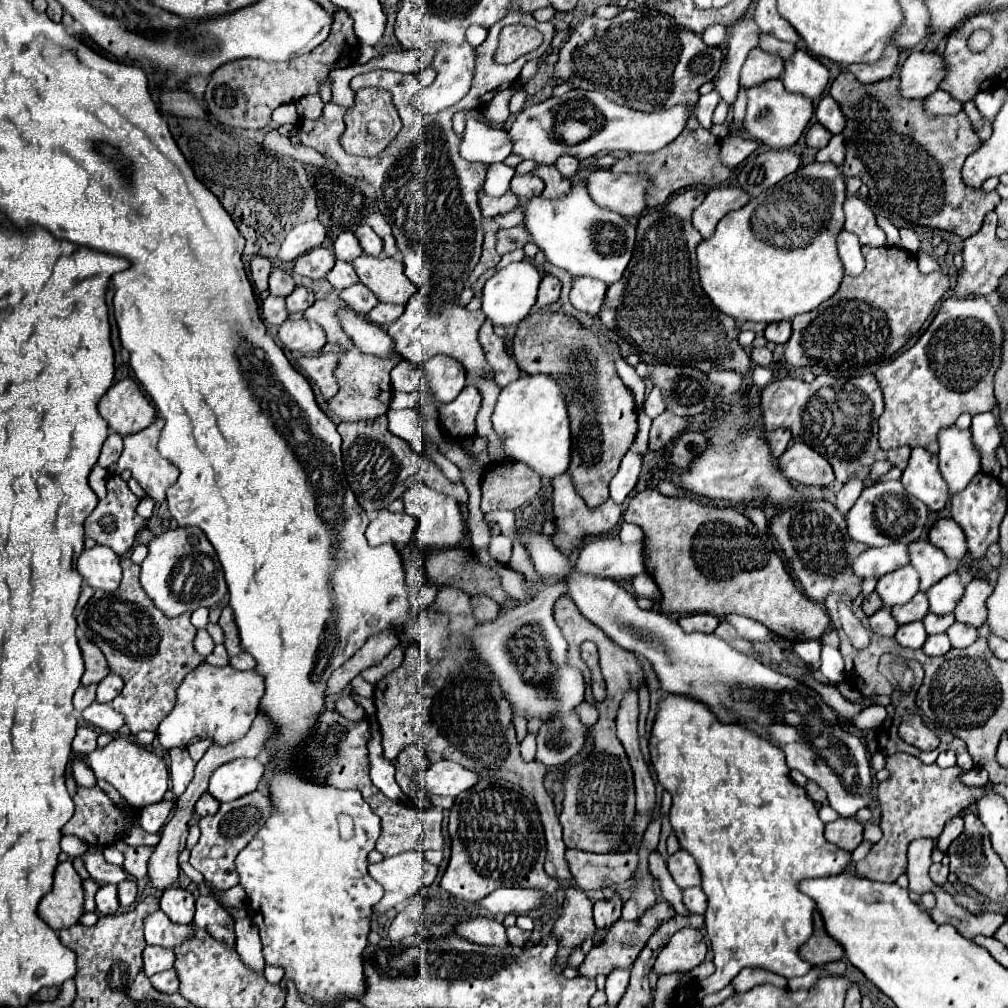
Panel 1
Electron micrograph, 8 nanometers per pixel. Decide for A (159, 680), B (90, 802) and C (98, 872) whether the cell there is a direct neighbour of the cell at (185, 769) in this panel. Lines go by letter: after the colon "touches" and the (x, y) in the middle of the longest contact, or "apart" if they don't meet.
A: apart
B: apart
C: apart

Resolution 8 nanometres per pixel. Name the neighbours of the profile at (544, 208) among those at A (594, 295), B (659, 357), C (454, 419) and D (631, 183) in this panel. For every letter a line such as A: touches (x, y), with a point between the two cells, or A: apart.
A: touches (593, 277)
B: touches (630, 258)
C: apart
D: touches (601, 206)

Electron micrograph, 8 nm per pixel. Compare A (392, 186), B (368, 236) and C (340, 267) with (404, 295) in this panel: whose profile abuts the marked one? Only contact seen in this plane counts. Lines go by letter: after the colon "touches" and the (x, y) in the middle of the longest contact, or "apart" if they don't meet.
A: touches (411, 281)
B: touches (371, 255)
C: touches (355, 271)

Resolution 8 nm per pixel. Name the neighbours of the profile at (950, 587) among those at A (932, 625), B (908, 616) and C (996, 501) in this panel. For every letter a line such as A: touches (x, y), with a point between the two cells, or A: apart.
A: touches (940, 614)
B: touches (928, 601)
C: apart

